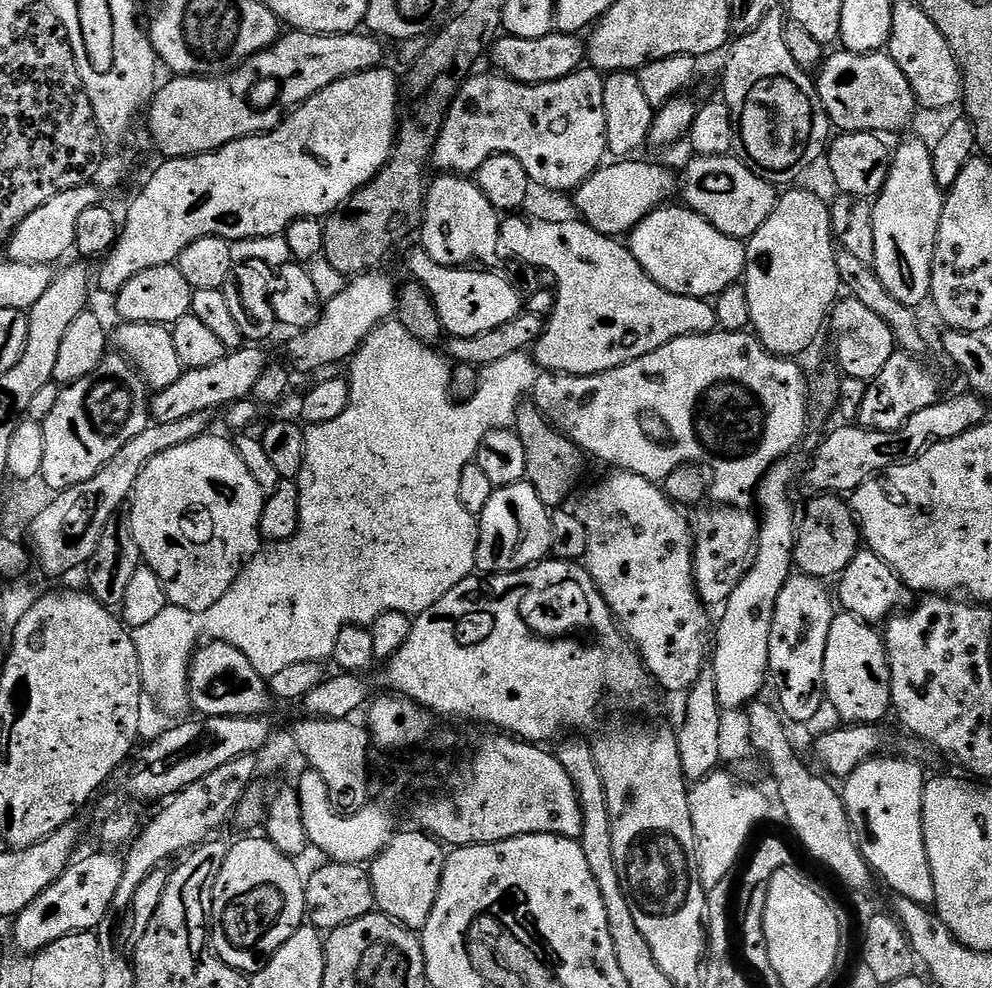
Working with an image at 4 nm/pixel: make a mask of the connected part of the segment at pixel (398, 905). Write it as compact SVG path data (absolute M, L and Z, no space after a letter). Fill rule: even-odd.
M397 831L388 845L371 861L370 875L374 886L376 908L385 916L409 930L422 930L434 910L444 873L445 845L419 831Z

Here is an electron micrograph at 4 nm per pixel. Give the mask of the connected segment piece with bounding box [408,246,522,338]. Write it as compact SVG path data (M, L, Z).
M413 248L408 256L408 268L412 271L413 278L420 280L416 281L419 287L427 288L438 310L438 318L449 337L474 338L474 334L488 331L490 322L501 319L500 308L516 308L522 303L519 290L501 273L499 276L496 270L475 272L475 267L472 266L447 268L434 262L434 258L430 258L430 254L426 254L423 248Z

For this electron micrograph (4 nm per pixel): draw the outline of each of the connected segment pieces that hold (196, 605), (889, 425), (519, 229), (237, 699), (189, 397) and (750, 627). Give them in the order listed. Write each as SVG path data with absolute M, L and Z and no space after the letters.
M215 434L199 436L194 438L194 442L186 442L186 446L174 446L174 450L166 450L166 454L158 454L158 458L150 458L150 462L144 467L142 474L138 474L138 482L134 486L130 503L126 508L126 519L134 542L140 551L141 561L147 568L154 570L154 574L158 574L158 582L162 582L162 590L166 594L169 605L194 612L210 610L210 606L214 606L214 602L218 602L218 598L222 598L222 594L226 594L226 590L230 590L230 586L238 578L238 574L256 557L262 547L260 519L265 499L266 494L260 489L258 482L254 482L254 474L250 474L250 470L246 470L246 462L242 462L235 443L231 439L223 440L222 437L215 436Z
M898 350L882 366L882 374L878 374L867 385L865 397L862 399L858 424L871 431L897 431L904 423L926 407L934 406L941 399L940 384L936 376L924 364L919 364L915 355Z
M508 214L503 217L503 251L507 253L507 255L509 252L510 255L517 256L517 261L531 264L532 267L537 270L543 270L545 273L548 271L549 274L556 279L556 305L552 308L552 317L547 317L544 333L534 345L534 359L544 372L562 372L566 376L593 376L599 372L614 370L626 362L630 362L634 358L642 358L646 354L650 354L654 350L666 346L666 342L674 342L674 338L701 336L707 332L717 331L716 309L707 299L699 300L693 296L674 294L670 290L658 286L658 282L654 282L654 278L650 278L650 274L646 274L646 270L642 270L642 266L634 258L631 248L621 243L619 239L603 236L602 233L598 230L594 230L590 225L584 223L584 221L579 218L573 218L573 220L539 220L536 216L520 215L524 214Z
M221 640L201 643L193 654L188 674L188 699L191 707L193 709L196 707L201 712L199 715L204 718L209 716L262 716L271 713L272 704L274 705L274 697L268 691L267 679L260 676L258 670L254 670L254 666L250 666L250 658L246 658L242 650Z
M241 346L229 351L222 362L214 362L214 366L187 369L174 386L161 388L151 397L151 419L155 422L175 422L177 418L187 418L189 414L211 413L212 408L219 404L227 406L239 400L248 400L266 367L266 359L259 350L256 346Z
M785 458L760 479L754 500L760 503L756 550L749 569L731 596L723 604L722 616L712 638L710 664L716 676L717 700L723 711L743 709L753 703L770 674L769 638L773 610L778 594L792 575L798 531L798 508L792 505L792 483L798 480L798 471L791 459Z

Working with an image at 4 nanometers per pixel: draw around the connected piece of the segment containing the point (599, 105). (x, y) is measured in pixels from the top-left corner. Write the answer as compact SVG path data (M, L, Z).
M591 66L581 67L572 72L566 78L546 82L545 84L520 84L517 80L510 80L503 74L491 74L492 76L479 76L473 74L464 81L464 84L452 100L452 105L448 108L448 113L444 119L444 125L440 128L440 137L436 139L436 149L432 152L431 163L440 167L439 171L444 174L474 174L486 162L486 158L497 156L498 154L510 154L522 162L522 167L526 169L529 181L540 188L549 188L552 192L568 192L580 187L585 180L589 180L596 169L605 163L608 152L608 139L606 138L606 110L604 109L604 76Z

